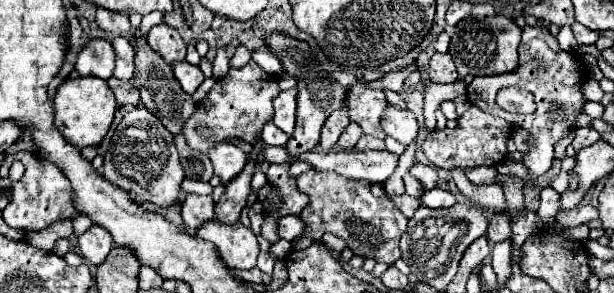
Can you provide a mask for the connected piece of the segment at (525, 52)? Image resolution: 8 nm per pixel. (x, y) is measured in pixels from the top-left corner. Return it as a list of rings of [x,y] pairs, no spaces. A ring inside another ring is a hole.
[[[525,25],[523,27],[523,39],[521,39],[521,45],[519,45],[519,69],[515,69],[515,73],[501,73],[499,77],[475,77],[471,81],[471,85],[467,87],[467,97],[473,105],[481,107],[485,113],[505,117],[513,125],[529,131],[531,151],[525,153],[523,163],[529,167],[529,171],[535,179],[539,175],[543,175],[545,171],[549,171],[549,167],[553,163],[553,149],[555,149],[557,141],[561,141],[571,131],[575,131],[577,117],[583,113],[585,97],[583,97],[581,85],[587,79],[587,69],[585,71],[581,71],[581,69],[585,69],[585,65],[577,59],[577,55],[563,51],[559,47],[557,39],[549,33],[547,27]],[[505,85],[527,87],[527,91],[531,91],[535,95],[535,103],[537,103],[535,113],[519,115],[519,113],[503,111],[495,103],[495,95]]]

